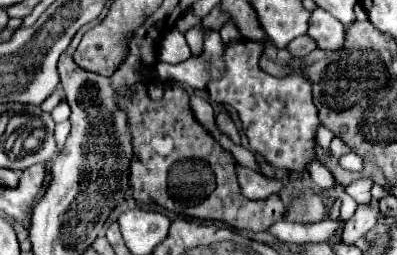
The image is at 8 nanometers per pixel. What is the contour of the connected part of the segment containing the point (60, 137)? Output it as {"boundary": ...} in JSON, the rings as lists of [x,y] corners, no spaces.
{"boundary":[[[68,121],[56,125],[54,137],[56,137],[56,147],[58,147],[58,151],[64,147],[64,141],[66,141],[66,137],[68,137],[68,133],[70,133],[70,123],[68,123]]]}

